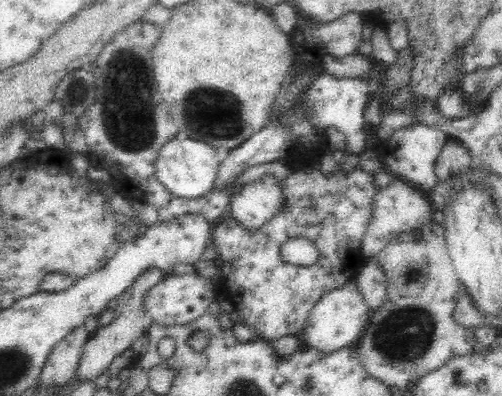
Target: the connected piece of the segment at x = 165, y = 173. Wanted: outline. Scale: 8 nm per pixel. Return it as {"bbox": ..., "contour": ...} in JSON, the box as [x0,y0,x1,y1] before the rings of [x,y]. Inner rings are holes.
{"bbox":[154,136,220,199],"contour":[[[180,136],[169,140],[158,152],[154,167],[157,180],[173,195],[179,198],[195,199],[213,190],[213,184],[220,165],[217,150],[209,144]]]}

